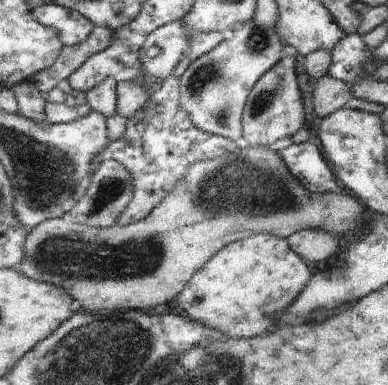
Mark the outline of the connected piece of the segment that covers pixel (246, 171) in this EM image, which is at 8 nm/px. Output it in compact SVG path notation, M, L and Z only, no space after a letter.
M266 146L235 150L227 156L192 163L187 175L142 220L110 228L65 223L51 218L28 230L23 257L17 271L29 279L62 287L78 309L94 313L114 310L147 310L175 299L189 280L227 243L255 234L288 238L299 230L323 230L343 240L344 233L369 219L368 209L347 191L317 193L303 187L282 162L281 156Z

